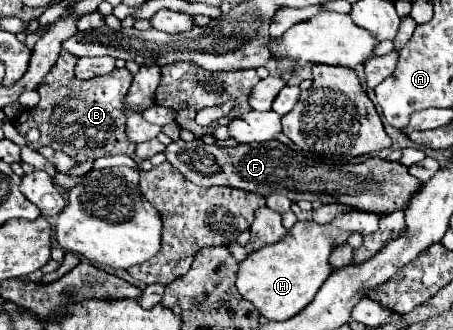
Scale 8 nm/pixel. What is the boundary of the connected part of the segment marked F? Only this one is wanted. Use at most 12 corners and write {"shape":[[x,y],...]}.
{"shape":[[280,141],[194,147],[170,161],[224,185],[368,213],[406,209],[422,183],[402,163],[306,159]]}

